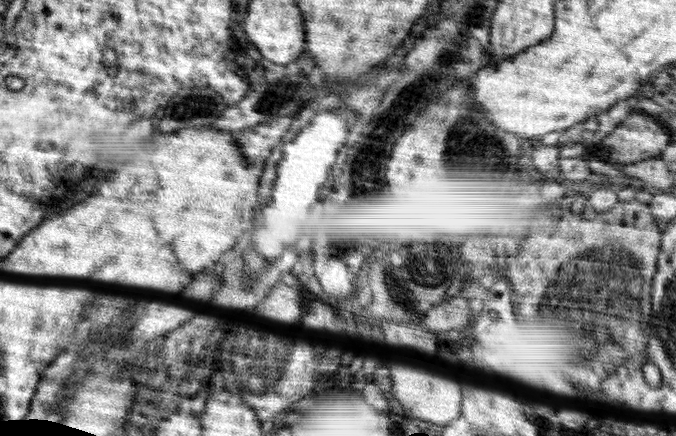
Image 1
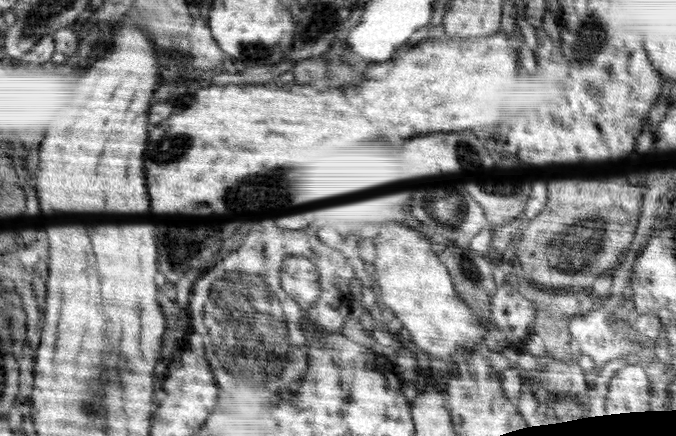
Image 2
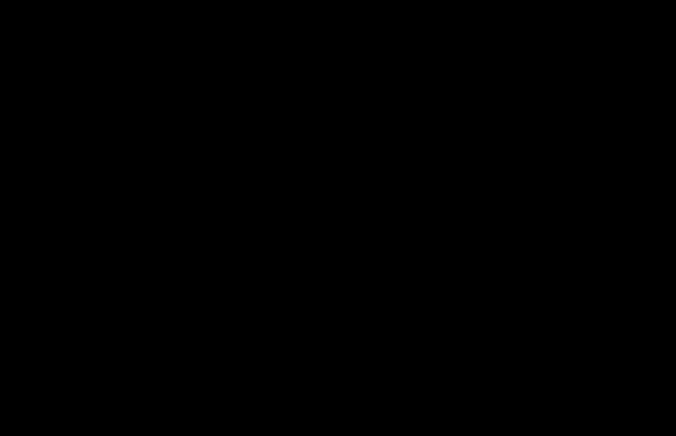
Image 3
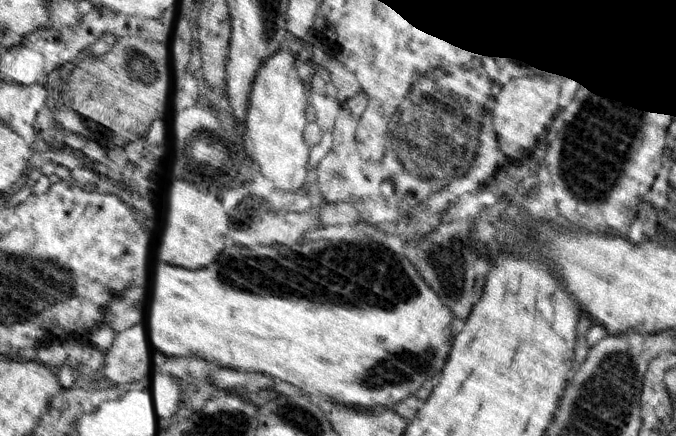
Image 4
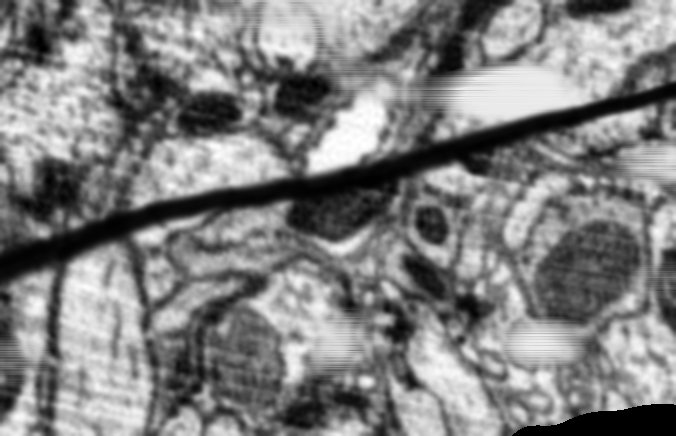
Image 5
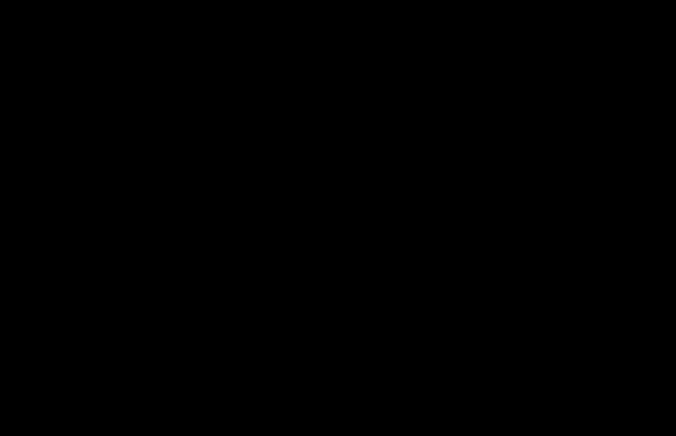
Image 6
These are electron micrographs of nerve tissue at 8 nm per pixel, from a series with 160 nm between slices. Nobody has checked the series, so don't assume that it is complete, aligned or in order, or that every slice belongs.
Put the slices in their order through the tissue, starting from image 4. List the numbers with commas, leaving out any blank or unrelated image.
4, 2, 5, 1

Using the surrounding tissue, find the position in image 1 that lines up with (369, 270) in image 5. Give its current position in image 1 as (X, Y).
(371, 309)

